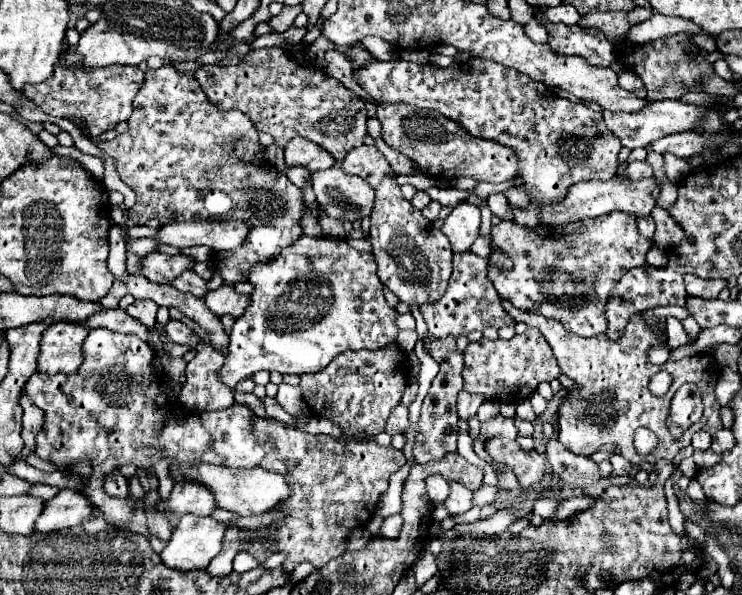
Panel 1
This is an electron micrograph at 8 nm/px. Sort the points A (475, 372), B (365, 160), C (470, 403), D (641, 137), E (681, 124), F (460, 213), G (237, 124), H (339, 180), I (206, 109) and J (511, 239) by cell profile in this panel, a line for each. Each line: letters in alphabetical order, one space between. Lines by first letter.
A
B
C
D E
F
G I
H
J

